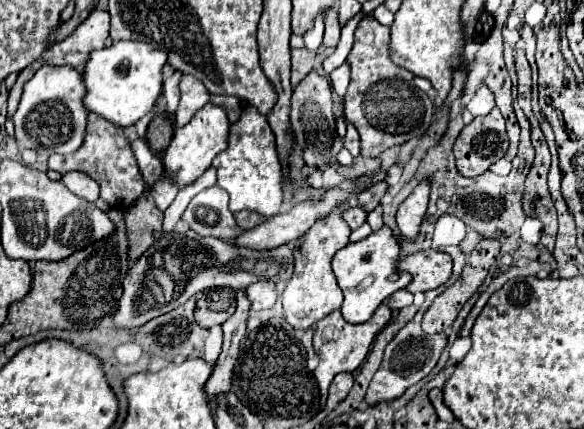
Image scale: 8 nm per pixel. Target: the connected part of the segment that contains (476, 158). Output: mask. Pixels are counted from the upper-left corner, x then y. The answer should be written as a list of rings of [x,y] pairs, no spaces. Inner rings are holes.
[[[493,108],[487,116],[477,116],[461,130],[453,148],[457,170],[463,176],[479,176],[495,160],[505,156],[507,146],[509,138],[505,132],[505,118],[499,108]]]

